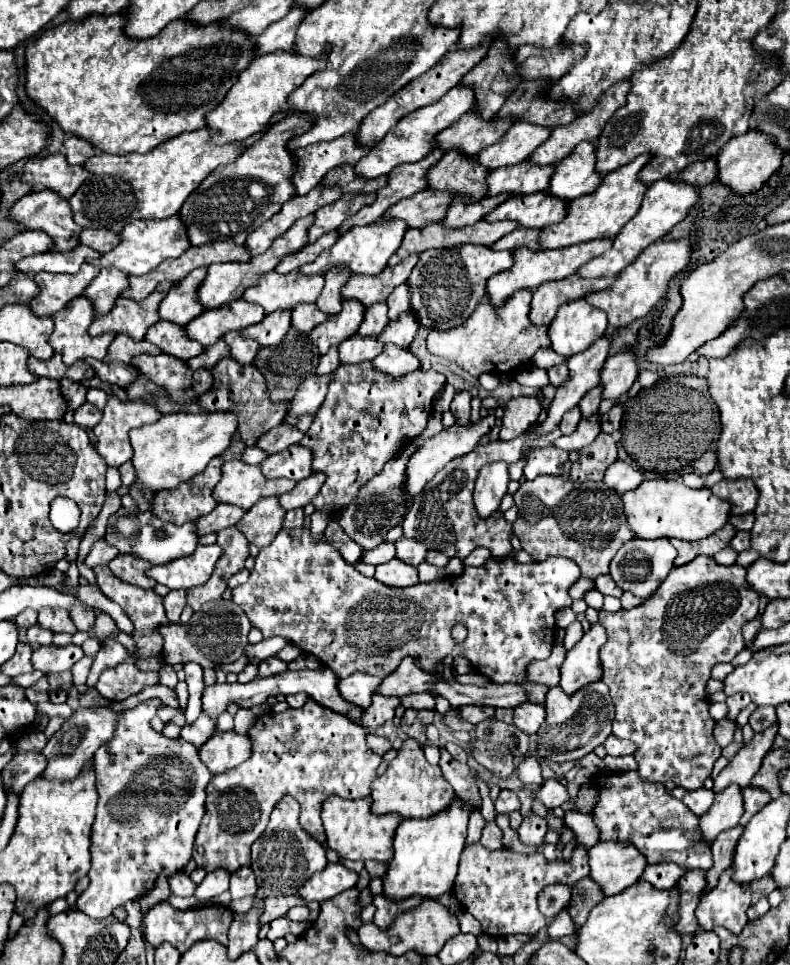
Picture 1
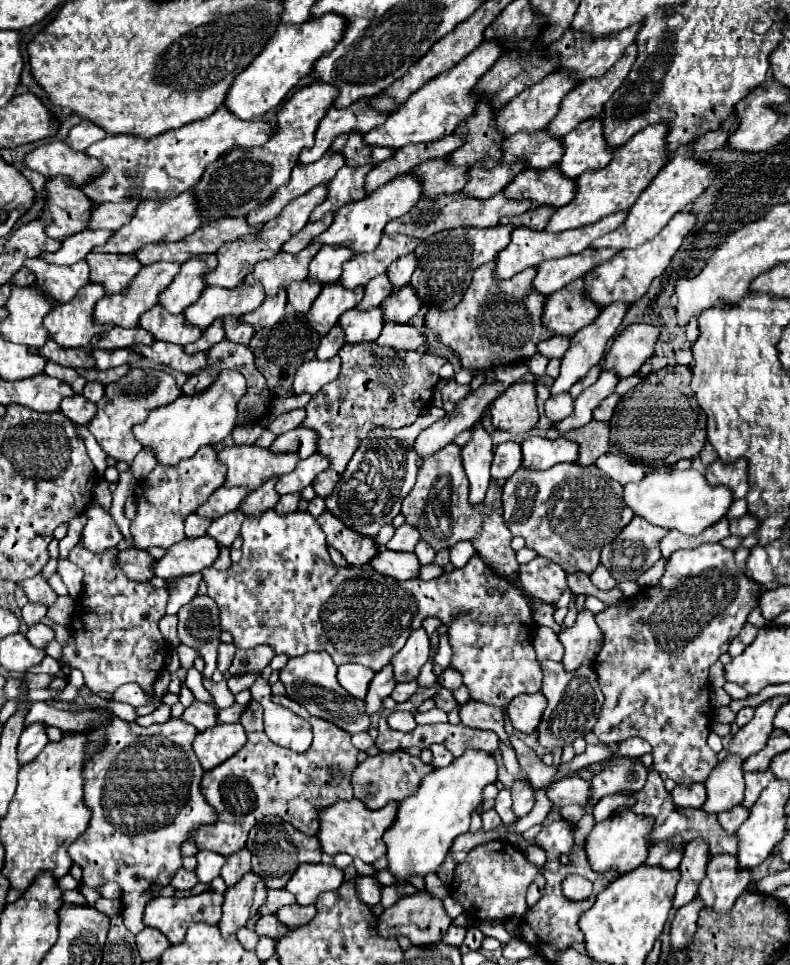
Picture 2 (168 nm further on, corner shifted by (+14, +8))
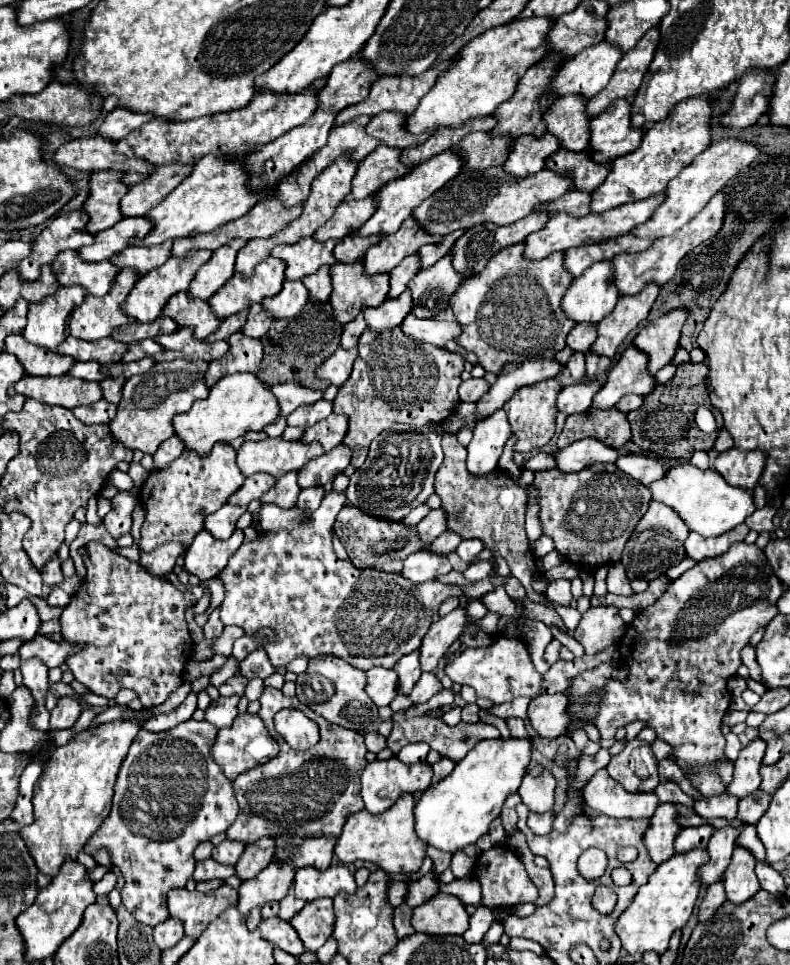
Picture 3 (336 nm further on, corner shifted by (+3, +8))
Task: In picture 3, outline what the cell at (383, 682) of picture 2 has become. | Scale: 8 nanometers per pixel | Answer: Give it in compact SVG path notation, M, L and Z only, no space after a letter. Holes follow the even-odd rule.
M419 650L403 656L395 668L397 670L397 676L399 676L399 694L405 694L409 696L409 692L413 690L415 682L419 680L421 676L421 670L419 670Z

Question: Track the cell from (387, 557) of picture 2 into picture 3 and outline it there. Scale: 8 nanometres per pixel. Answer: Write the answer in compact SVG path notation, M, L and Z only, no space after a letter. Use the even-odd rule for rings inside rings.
M423 550L423 552L411 554L403 560L401 574L407 580L419 584L419 582L435 580L437 576L447 574L449 570L451 570L451 564L449 564L447 556L439 556L439 554L433 554L429 550Z

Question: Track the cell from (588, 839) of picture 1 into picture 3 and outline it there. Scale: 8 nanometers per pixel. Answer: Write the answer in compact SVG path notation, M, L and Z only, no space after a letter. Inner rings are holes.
M673 782L659 784L654 793L658 796L659 804L669 802L683 804L690 808L693 807L693 799Z

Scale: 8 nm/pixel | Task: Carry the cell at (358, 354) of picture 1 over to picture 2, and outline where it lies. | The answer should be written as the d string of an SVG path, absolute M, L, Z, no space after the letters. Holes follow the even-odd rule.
M372 308L368 312L358 312L358 310L348 310L340 316L338 322L344 332L346 332L346 342L348 344L358 344L358 342L374 342L384 326L382 318L382 308Z

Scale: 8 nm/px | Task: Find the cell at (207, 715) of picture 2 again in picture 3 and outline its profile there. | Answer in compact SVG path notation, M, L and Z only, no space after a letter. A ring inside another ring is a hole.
M219 696L205 710L205 720L211 722L213 726L217 726L217 728L231 726L235 716L237 716L237 702L239 702L239 696L231 696L231 698Z

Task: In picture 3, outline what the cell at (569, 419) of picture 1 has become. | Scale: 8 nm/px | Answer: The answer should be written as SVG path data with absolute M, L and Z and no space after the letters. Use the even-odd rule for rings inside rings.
M579 382L563 388L557 396L557 410L565 414L587 412L599 388L601 388L601 382Z

